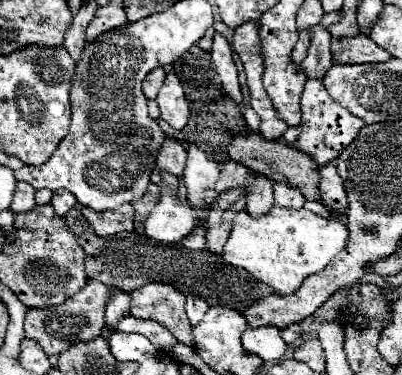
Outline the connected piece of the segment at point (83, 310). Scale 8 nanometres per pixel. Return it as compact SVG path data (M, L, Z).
M88 279L86 285L72 295L72 299L66 299L62 305L56 307L32 307L26 313L26 321L24 321L24 331L30 339L36 339L44 353L50 355L60 355L64 349L68 349L74 341L92 341L96 337L102 335L106 323L104 323L104 311L106 311L106 303L112 297L114 287L108 287L96 279Z

